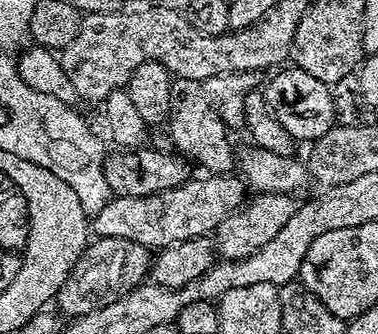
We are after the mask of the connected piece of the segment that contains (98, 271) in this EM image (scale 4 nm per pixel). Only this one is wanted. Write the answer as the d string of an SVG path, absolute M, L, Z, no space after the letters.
M105 236L93 239L78 258L78 262L74 262L70 274L66 274L66 282L62 282L62 286L57 290L54 297L55 307L64 318L90 314L90 310L98 310L130 289L145 283L153 259L150 249L138 242Z

